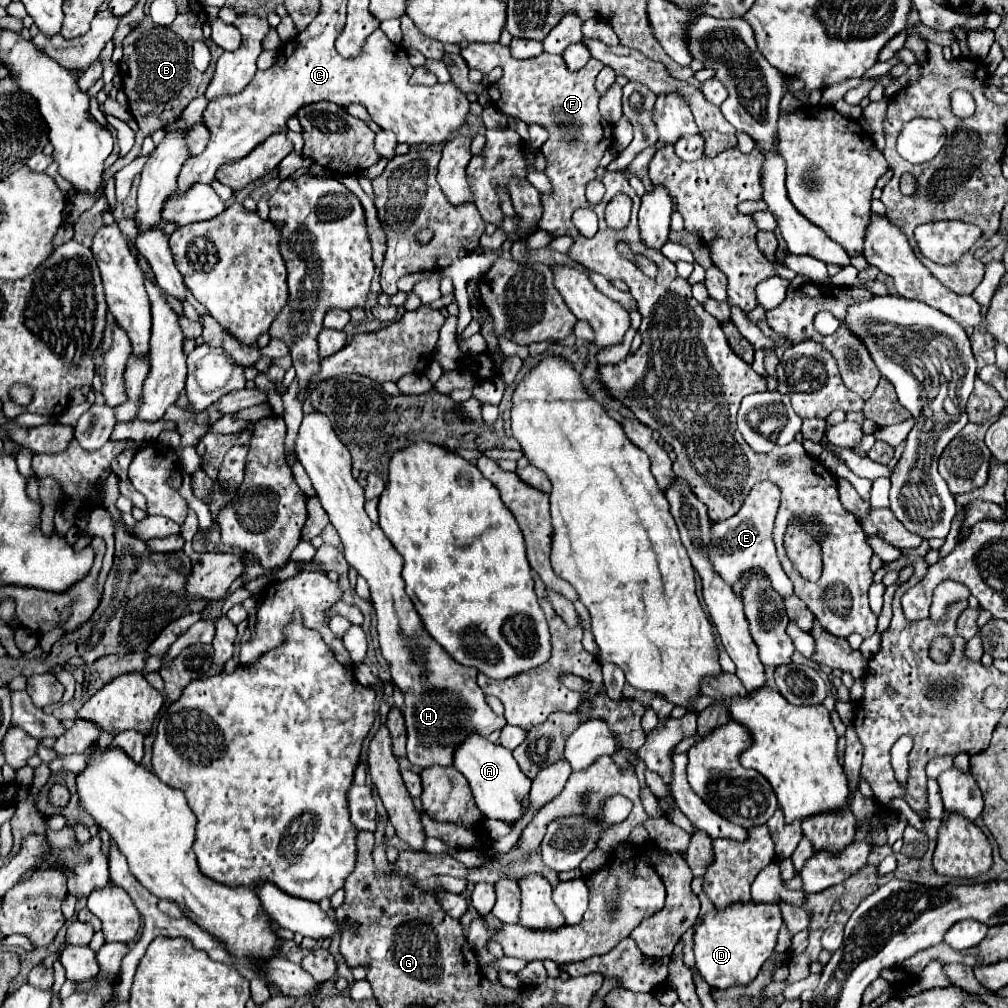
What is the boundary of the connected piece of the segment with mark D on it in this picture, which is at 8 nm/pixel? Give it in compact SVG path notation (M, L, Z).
M753 900L743 906L731 906L731 910L711 912L695 928L693 950L695 966L703 980L711 988L731 988L731 986L749 986L759 974L765 960L773 954L777 946L777 934L783 926L781 910L777 904L755 904Z

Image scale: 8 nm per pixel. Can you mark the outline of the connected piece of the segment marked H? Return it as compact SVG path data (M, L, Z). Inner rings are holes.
M313 410L303 416L297 440L295 440L295 456L303 464L305 472L309 474L317 496L329 514L331 524L337 528L341 542L345 546L345 560L353 566L371 588L371 602L377 612L377 630L379 630L379 644L383 658L391 666L391 680L403 690L405 694L405 722L407 722L407 758L411 764L425 768L425 766L449 766L451 754L469 732L479 730L483 736L489 736L493 730L503 728L507 722L505 718L493 714L487 706L481 688L477 686L477 670L467 668L455 662L435 640L427 636L423 630L421 618L415 612L409 596L405 594L405 582L401 578L403 558L401 554L389 544L383 530L373 524L363 508L363 488L351 476L351 454L337 438L329 418ZM405 634L409 640L419 640L427 650L427 666L421 668L413 662L407 642L401 638Z

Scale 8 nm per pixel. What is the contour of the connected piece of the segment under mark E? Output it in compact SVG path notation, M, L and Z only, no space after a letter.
M759 482L751 488L751 492L747 494L741 510L719 524L713 524L713 540L711 540L711 562L717 574L723 576L723 580L727 580L731 586L739 580L739 576L753 568L753 566L761 566L763 570L767 570L773 588L781 594L781 596L789 596L793 594L793 582L787 578L785 570L781 568L781 562L777 558L775 552L775 544L773 544L773 522L777 516L777 508L779 508L779 498L781 498L781 490L777 484L771 482Z

